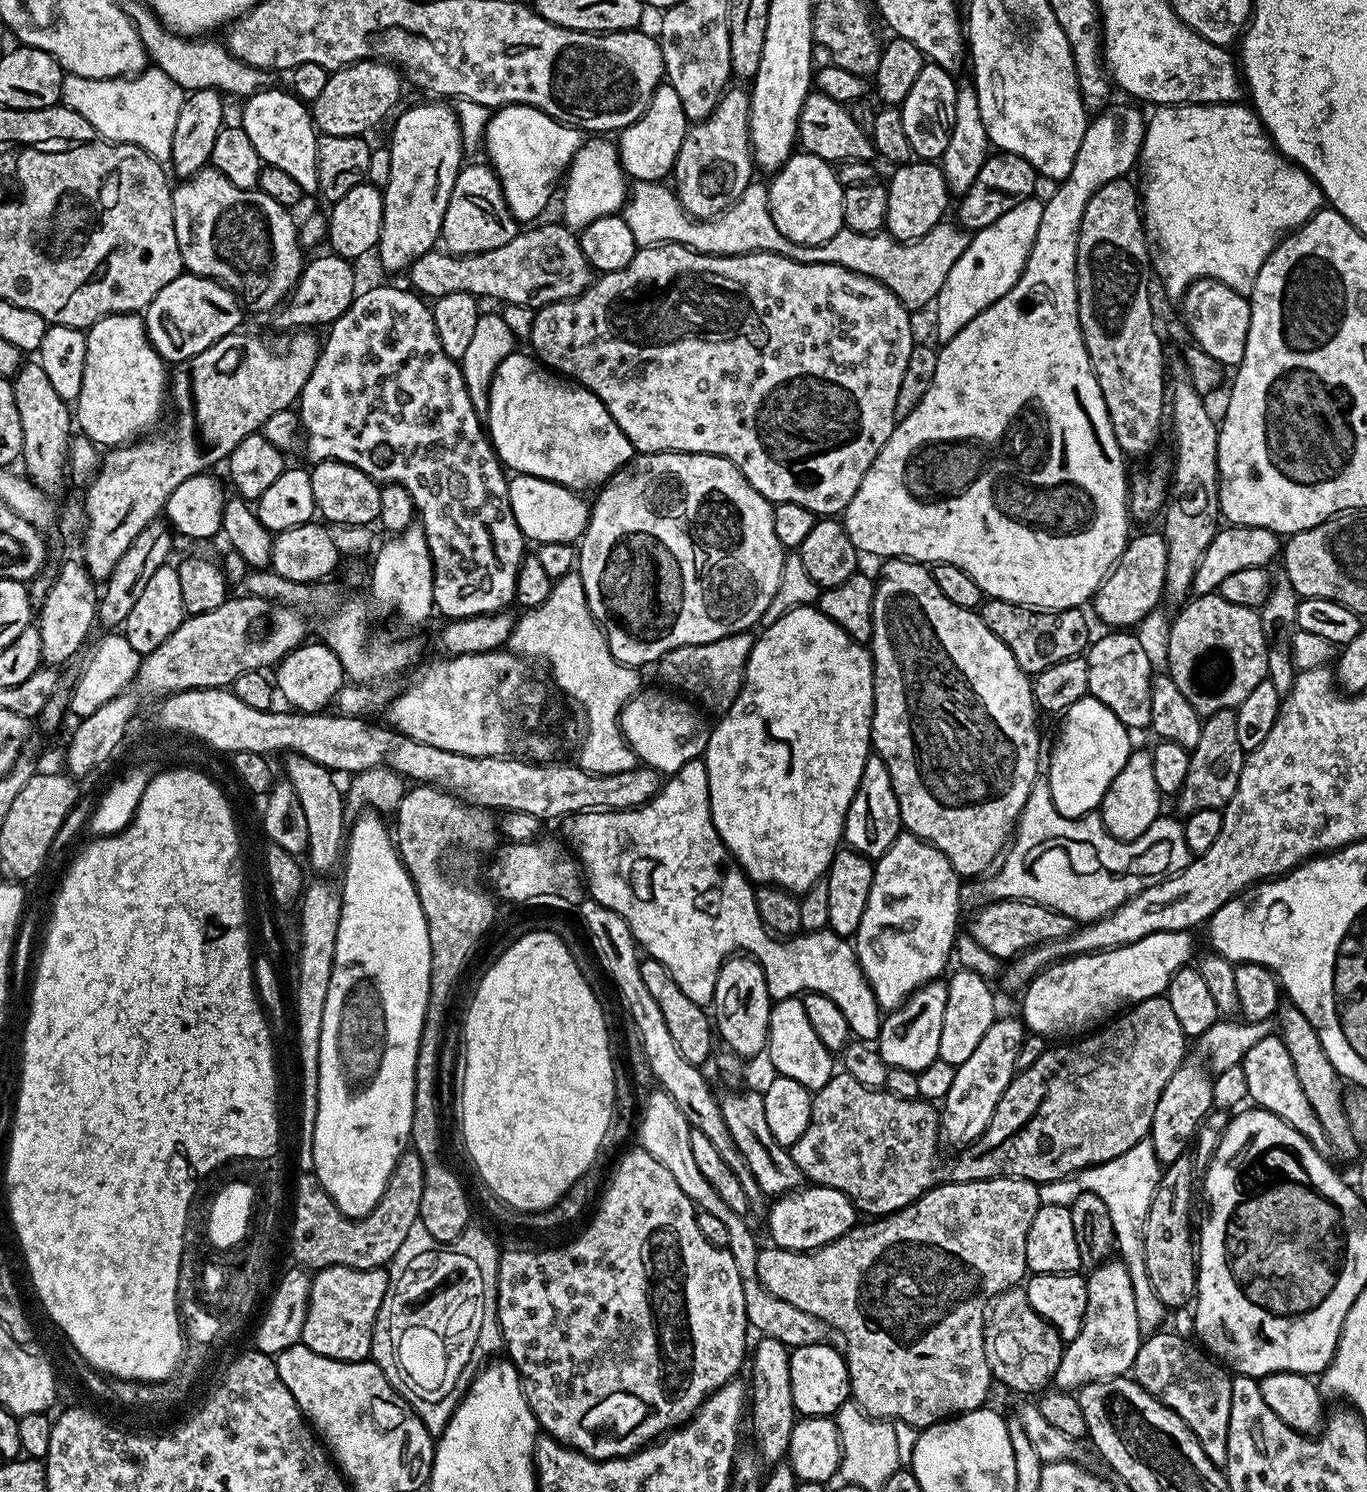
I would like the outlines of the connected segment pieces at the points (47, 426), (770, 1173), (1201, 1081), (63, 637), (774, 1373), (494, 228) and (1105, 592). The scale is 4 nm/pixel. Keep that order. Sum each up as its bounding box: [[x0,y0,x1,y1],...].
[[11,362,74,493],[719,1091,805,1198],[1150,1059,1214,1166],[38,559,98,666],[750,1335,798,1466],[440,162,518,256],[1090,532,1166,628]]

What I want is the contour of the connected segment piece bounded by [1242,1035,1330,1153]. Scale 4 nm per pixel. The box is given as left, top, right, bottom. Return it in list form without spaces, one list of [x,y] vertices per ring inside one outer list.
[[[1268,1036],[1255,1043],[1246,1051],[1243,1059],[1248,1087],[1247,1099],[1255,1107],[1270,1110],[1270,1114],[1278,1114],[1282,1122],[1294,1126],[1302,1138],[1306,1138],[1319,1152],[1327,1153],[1330,1145],[1326,1130],[1322,1130],[1322,1122],[1318,1122],[1318,1114],[1314,1114],[1314,1106],[1306,1098],[1306,1090],[1302,1090],[1302,1082],[1298,1082],[1298,1070],[1294,1070],[1294,1058],[1290,1058],[1290,1050],[1286,1050],[1283,1040],[1277,1036]]]

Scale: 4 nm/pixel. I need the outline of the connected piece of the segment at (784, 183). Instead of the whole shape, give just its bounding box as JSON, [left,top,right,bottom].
[767,150,845,244]

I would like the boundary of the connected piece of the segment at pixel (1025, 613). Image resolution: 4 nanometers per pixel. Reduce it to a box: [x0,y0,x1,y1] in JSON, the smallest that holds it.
[979,598,1090,674]

